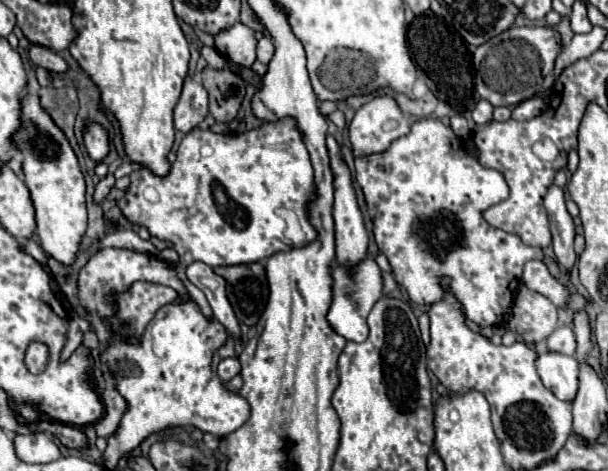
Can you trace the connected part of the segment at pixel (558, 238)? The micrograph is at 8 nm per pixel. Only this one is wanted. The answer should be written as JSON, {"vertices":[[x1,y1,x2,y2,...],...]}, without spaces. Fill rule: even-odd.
{"vertices":[[556,185,548,187,548,193,544,197,544,207,548,211,550,229,552,229,552,247,556,253,558,265,564,269,572,269,576,261,576,253,572,249,574,245,574,223,564,203,564,191]]}

